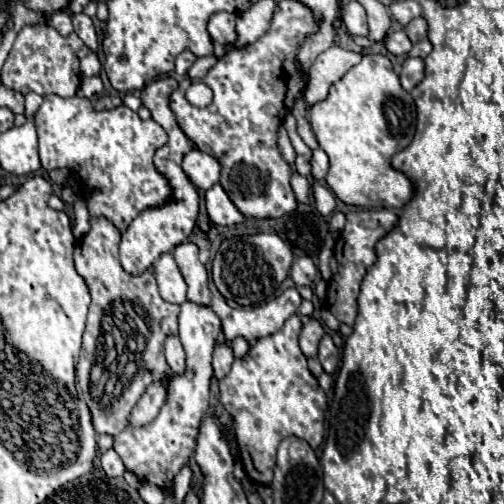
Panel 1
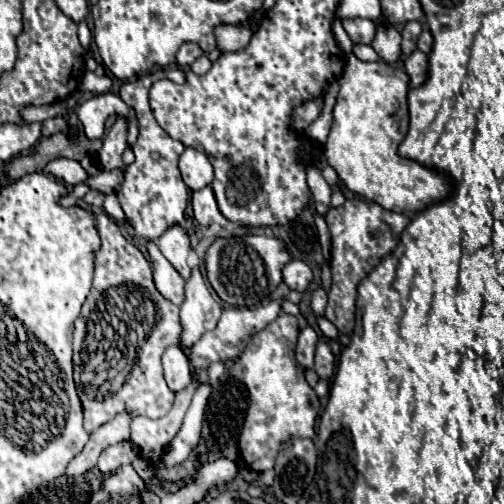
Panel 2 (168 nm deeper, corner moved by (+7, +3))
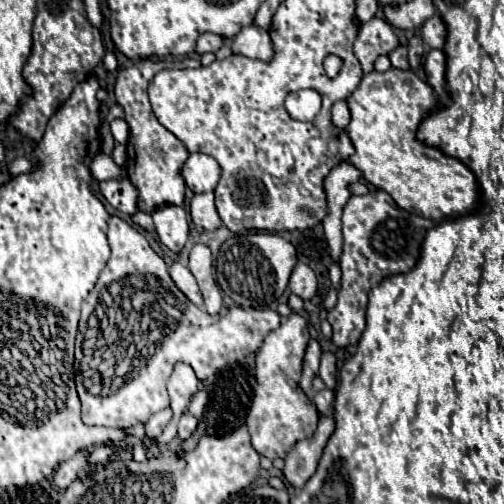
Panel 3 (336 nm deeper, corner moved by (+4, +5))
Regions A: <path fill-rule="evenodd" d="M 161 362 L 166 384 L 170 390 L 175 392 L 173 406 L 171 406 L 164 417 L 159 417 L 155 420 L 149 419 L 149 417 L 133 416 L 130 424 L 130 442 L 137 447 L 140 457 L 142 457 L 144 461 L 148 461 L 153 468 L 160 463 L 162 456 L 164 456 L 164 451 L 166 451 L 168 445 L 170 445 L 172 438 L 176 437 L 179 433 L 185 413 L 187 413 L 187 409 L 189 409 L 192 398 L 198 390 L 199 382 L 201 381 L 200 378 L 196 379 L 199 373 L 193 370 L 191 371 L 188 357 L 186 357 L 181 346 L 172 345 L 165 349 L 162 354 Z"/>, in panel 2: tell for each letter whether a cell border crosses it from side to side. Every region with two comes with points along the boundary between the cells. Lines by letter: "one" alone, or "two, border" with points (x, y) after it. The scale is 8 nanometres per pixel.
A: two, border (191, 371), (189, 383), (184, 388), (175, 392)

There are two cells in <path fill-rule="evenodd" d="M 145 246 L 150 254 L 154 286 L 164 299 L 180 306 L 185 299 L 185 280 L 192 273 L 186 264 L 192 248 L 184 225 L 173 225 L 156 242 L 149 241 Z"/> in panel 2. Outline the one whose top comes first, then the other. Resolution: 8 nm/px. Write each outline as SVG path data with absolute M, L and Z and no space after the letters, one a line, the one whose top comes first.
M173 225L156 239L155 244L184 280L191 277L192 270L186 264L186 258L188 258L192 248L184 225Z
M153 241L145 245L150 254L151 269L153 270L153 282L157 291L173 305L180 306L185 299L185 280L170 261L162 255L160 249Z

